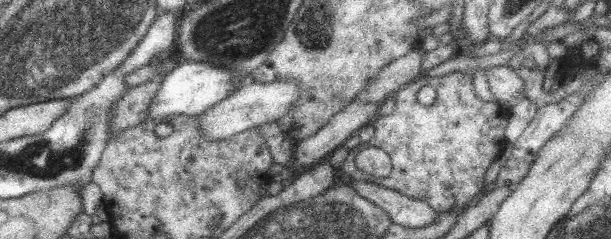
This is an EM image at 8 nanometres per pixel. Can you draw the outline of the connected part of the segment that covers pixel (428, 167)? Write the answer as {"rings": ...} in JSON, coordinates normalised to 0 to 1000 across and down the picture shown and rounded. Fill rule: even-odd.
{"rings":[[[750,297],[718,322],[687,314],[678,339],[655,364],[642,397],[645,448],[633,481],[617,481],[609,519],[614,531],[610,577],[589,598],[583,619],[620,615],[637,649],[638,724],[630,745],[596,749],[601,762],[633,782],[666,816],[674,833],[696,841],[710,883],[725,887],[740,870],[766,866],[787,808],[792,774],[792,724],[823,632],[825,536],[831,506],[833,460],[813,414],[789,423],[776,393],[771,314]],[[704,356],[712,372],[714,410],[704,439],[691,439],[681,418],[687,364]]]}

